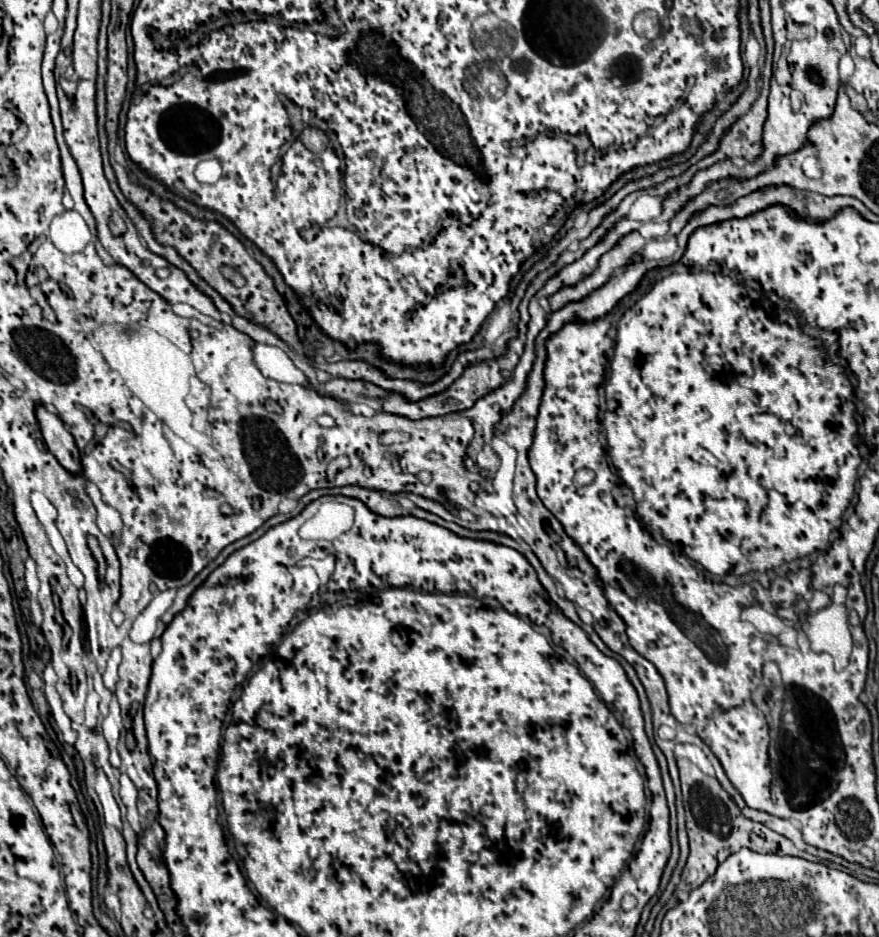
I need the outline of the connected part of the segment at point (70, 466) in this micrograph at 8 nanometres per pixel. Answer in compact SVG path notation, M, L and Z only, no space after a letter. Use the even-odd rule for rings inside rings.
M35 406L35 416L43 434L43 440L47 448L55 454L55 458L67 468L69 472L79 472L79 450L75 446L75 440L71 432L65 428L61 418L57 414L51 414L45 406Z

